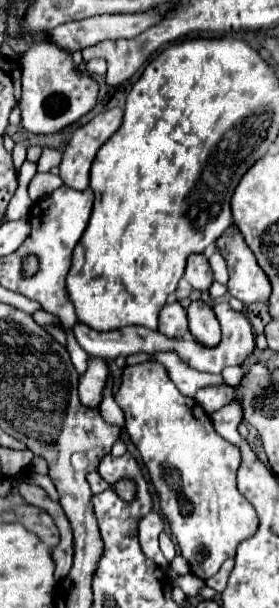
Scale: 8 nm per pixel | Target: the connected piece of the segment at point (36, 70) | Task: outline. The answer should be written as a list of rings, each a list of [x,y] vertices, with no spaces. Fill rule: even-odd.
[[[49,38],[33,42],[31,48],[21,56],[23,72],[23,98],[21,108],[21,126],[33,134],[55,134],[83,114],[87,114],[97,104],[99,84],[89,74],[83,74],[67,50],[55,46]]]

